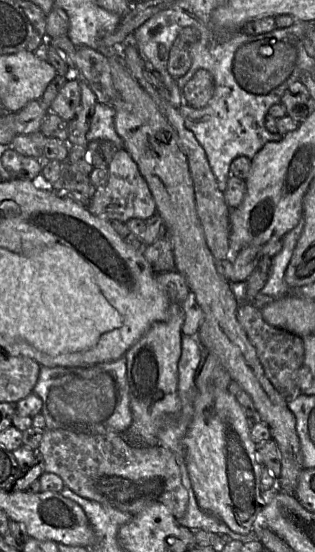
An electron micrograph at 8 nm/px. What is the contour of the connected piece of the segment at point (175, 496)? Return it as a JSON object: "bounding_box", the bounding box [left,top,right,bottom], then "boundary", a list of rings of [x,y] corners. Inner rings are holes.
{"bounding_box":[36,429,189,519],"boundary":[[[45,429],[36,451],[44,461],[44,472],[58,475],[75,494],[109,505],[135,516],[155,503],[165,505],[181,519],[189,493],[181,479],[175,455],[160,445],[133,446],[122,434],[86,435]]]}

